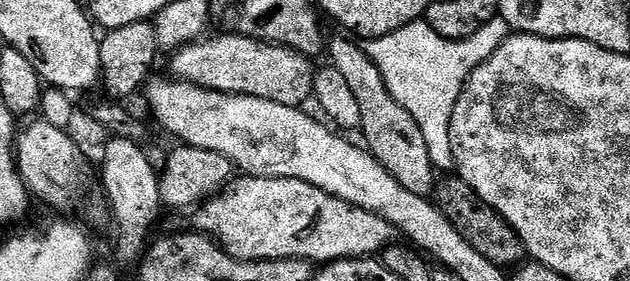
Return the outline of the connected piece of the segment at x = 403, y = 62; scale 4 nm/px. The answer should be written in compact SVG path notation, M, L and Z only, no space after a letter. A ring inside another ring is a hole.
M497 16L466 40L446 40L438 36L427 22L417 20L398 28L393 34L370 38L363 43L366 56L370 56L378 72L382 72L382 80L386 88L390 88L390 96L394 96L394 100L414 116L418 128L422 128L430 160L437 171L448 172L456 165L450 148L450 116L454 116L454 104L458 104L464 83L474 68L485 62L509 37L510 28L506 20Z

